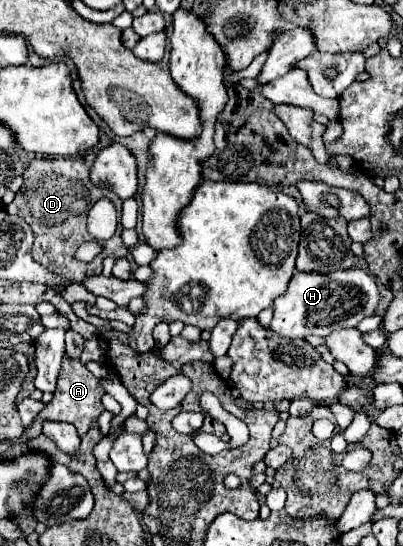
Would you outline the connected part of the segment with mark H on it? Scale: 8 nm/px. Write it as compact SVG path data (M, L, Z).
M361 268L337 270L333 274L295 272L289 280L287 292L273 302L273 332L289 338L307 338L311 334L325 336L341 328L357 328L367 316L373 316L379 306L379 288L375 278Z

